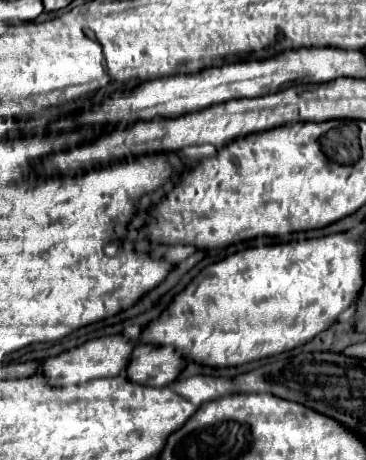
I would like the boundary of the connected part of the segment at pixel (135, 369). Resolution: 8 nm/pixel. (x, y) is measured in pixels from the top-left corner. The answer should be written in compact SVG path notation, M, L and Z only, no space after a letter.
M139 344L134 350L126 367L126 377L132 383L148 387L166 387L176 381L182 371L182 355L170 347L156 347Z

